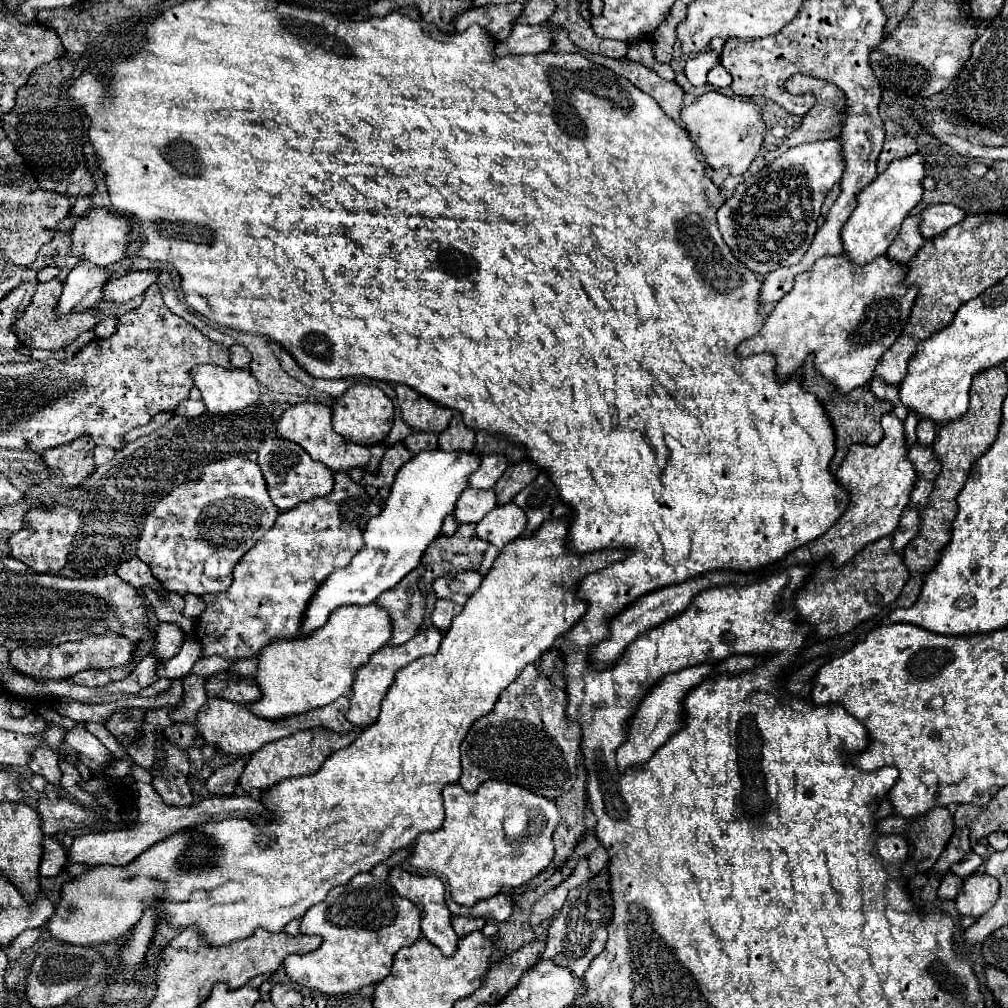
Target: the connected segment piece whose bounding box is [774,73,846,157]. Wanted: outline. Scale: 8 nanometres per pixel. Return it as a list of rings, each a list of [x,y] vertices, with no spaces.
[[[792,75],[792,79],[786,81],[786,91],[788,93],[794,93],[794,95],[802,95],[802,93],[810,93],[816,97],[816,103],[814,107],[802,117],[802,125],[792,131],[788,137],[784,137],[780,141],[780,145],[776,147],[774,151],[774,157],[778,157],[780,153],[788,151],[790,147],[794,145],[800,145],[800,143],[812,143],[812,141],[824,141],[824,139],[836,139],[840,135],[840,119],[842,119],[842,111],[844,111],[844,93],[834,85],[834,83],[828,83],[828,81],[818,81],[818,79],[812,79],[808,75]]]

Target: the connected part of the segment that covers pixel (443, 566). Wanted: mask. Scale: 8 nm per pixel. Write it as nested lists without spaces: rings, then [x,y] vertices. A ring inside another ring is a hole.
[[[462,523],[454,535],[440,535],[422,557],[422,583],[428,585],[446,573],[478,569],[488,545],[476,535],[474,523]]]

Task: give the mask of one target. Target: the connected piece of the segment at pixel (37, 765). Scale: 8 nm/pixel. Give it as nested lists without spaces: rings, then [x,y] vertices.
[[[42,745],[40,749],[36,749],[32,753],[32,761],[28,765],[30,765],[32,773],[44,775],[50,783],[58,783],[62,777],[60,769],[58,769],[58,755],[48,745]]]

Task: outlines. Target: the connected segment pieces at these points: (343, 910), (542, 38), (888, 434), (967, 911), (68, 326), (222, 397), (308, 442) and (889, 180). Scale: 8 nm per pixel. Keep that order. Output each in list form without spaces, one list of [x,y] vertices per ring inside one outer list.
[[[358,873],[346,885],[332,889],[322,903],[312,905],[302,917],[300,933],[322,937],[322,945],[306,955],[288,955],[284,959],[286,975],[298,985],[326,995],[350,993],[382,981],[392,969],[394,955],[422,935],[418,907],[370,873]]]
[[[516,23],[510,37],[496,45],[496,55],[528,55],[542,53],[554,45],[552,31],[548,25]]]
[[[892,413],[882,415],[884,439],[878,445],[852,445],[836,471],[840,487],[848,493],[848,507],[842,517],[810,545],[802,545],[788,553],[780,563],[778,571],[792,565],[816,565],[822,559],[832,559],[832,567],[844,565],[852,555],[856,555],[864,545],[888,537],[900,519],[902,509],[908,505],[910,491],[914,489],[916,473],[908,461],[908,449],[904,447],[904,423]]]
[[[974,873],[964,879],[964,887],[956,897],[956,907],[960,915],[978,919],[996,903],[998,893],[1000,885],[994,877],[990,877],[988,873]]]
[[[58,279],[46,281],[46,283],[38,283],[38,289],[34,293],[32,303],[26,307],[26,311],[22,315],[18,315],[16,323],[12,325],[18,341],[24,347],[36,347],[36,349],[60,349],[62,345],[70,343],[72,339],[76,339],[82,331],[90,331],[96,325],[96,313],[86,311],[86,313],[76,313],[76,315],[66,315],[66,317],[54,317],[54,307],[58,305],[58,297],[62,291],[62,283]]]
[[[196,365],[192,369],[192,381],[200,389],[208,413],[240,411],[260,395],[258,381],[248,369]]]
[[[296,403],[278,421],[278,433],[282,439],[292,439],[294,443],[302,445],[314,461],[324,463],[332,471],[348,471],[352,467],[362,467],[370,461],[370,447],[350,443],[332,429],[332,407],[324,403]]]
[[[912,155],[906,159],[896,159],[888,165],[884,173],[880,173],[864,191],[858,195],[856,211],[842,227],[842,245],[844,253],[848,253],[854,265],[866,265],[876,257],[884,255],[890,247],[892,239],[898,235],[902,221],[910,213],[912,207],[918,205],[922,199],[922,179],[926,177],[922,155]]]

